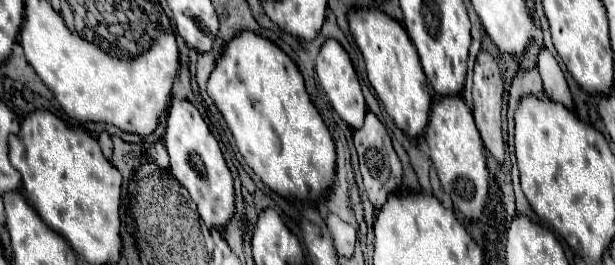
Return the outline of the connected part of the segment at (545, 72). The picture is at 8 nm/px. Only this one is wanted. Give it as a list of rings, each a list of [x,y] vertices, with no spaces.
[[[542,49],[538,55],[538,71],[544,81],[546,97],[564,105],[566,109],[572,109],[572,95],[564,79],[564,73],[548,49]]]

